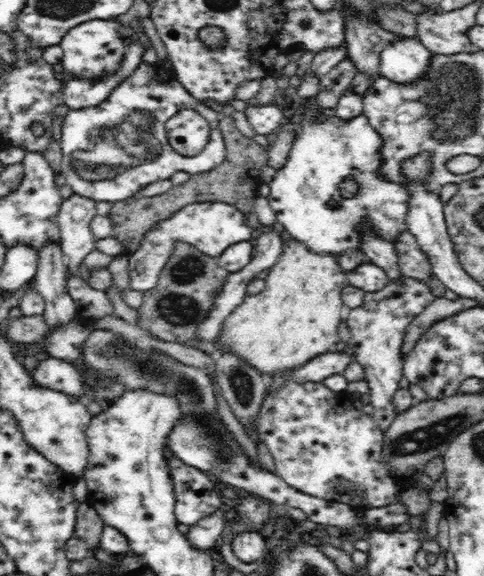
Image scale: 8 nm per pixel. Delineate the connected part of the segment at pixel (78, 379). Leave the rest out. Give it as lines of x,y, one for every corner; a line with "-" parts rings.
48,358
42,360
30,371
36,383
44,387
78,398
86,393
84,374
66,360

